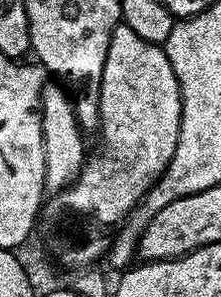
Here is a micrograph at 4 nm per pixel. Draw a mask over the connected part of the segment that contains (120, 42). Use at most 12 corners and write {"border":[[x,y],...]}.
{"border":[[117,24],[98,137],[38,224],[84,270],[168,169],[180,87],[161,45]]}

